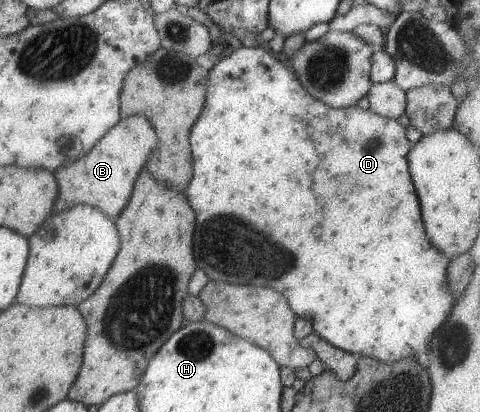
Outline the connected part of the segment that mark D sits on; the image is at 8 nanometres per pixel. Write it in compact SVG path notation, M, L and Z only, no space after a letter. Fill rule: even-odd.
M265 45L237 48L226 58L220 58L208 70L204 106L196 122L192 124L188 136L192 152L192 178L186 186L186 200L196 214L194 238L192 238L196 267L206 272L205 276L212 281L262 288L268 286L278 290L282 296L286 296L287 304L295 317L306 318L312 324L313 333L318 338L342 352L369 357L385 364L391 364L408 356L416 358L428 350L426 348L428 342L432 340L438 326L444 322L448 312L452 310L454 300L446 288L448 256L436 252L426 240L420 218L420 206L412 178L408 174L407 154L412 146L406 139L405 129L396 119L383 118L356 105L336 109L316 101L302 89L292 72L276 60L275 54L268 51L270 50ZM326 188L334 192L322 196L320 192ZM220 216L244 218L252 226L244 226L244 220L212 220ZM282 276L286 276L286 282L280 282Z

